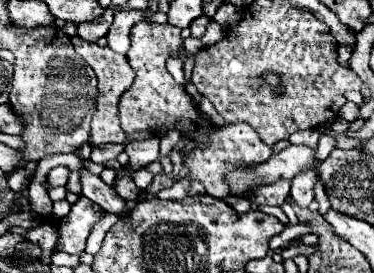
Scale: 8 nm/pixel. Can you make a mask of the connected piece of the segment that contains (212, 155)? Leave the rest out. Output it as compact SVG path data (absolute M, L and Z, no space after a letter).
M141 21L131 27L129 37L131 37L131 49L127 53L127 59L135 71L135 81L119 99L119 119L125 135L133 135L139 131L149 131L153 135L165 135L165 131L169 129L179 131L183 137L191 139L197 145L195 149L189 149L183 161L183 167L187 169L187 177L203 183L211 197L217 199L227 197L229 189L225 189L223 175L229 169L237 169L237 167L243 169L247 165L267 161L273 149L265 145L257 137L255 129L245 123L225 123L225 125L211 123L211 119L207 119L201 113L199 105L185 91L185 87L171 77L171 73L165 67L165 61L171 55L175 55L183 45L179 27L173 27L169 23L159 25L159 23Z

